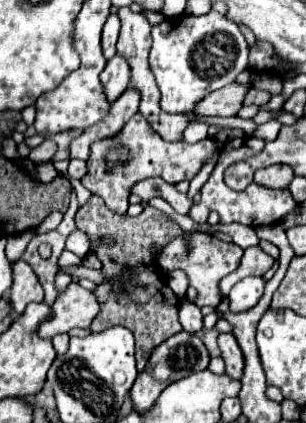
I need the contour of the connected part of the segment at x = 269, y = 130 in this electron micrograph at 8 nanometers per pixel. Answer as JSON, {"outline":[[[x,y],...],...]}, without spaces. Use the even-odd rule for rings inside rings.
{"outline":[[[269,120],[269,122],[261,124],[261,126],[257,126],[255,138],[261,138],[261,140],[265,140],[265,142],[269,142],[269,140],[275,140],[280,132],[280,129],[281,122],[277,122],[277,120]]]}

